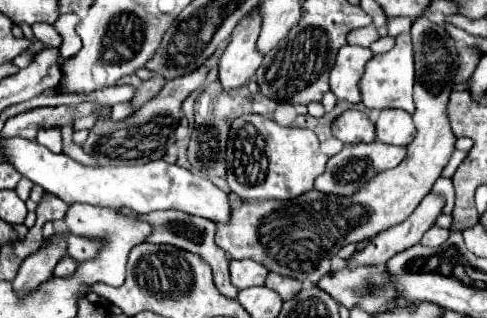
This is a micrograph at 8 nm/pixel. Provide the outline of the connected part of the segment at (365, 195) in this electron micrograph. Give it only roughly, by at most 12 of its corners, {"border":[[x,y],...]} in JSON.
{"border":[[416,19],[416,137],[348,197],[244,201],[230,259],[316,285],[340,247],[402,223],[456,143],[458,51]]}

